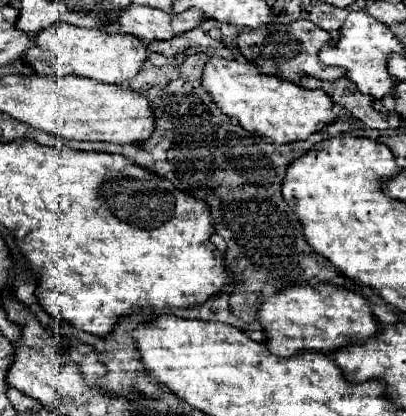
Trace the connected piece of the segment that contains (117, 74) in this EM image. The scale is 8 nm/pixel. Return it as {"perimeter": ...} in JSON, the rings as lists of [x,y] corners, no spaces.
{"perimeter":[[[55,23],[33,35],[33,47],[25,51],[25,61],[35,73],[45,75],[81,75],[101,83],[127,83],[145,61],[145,43],[133,35],[107,33],[101,29],[79,29],[67,23]]]}

